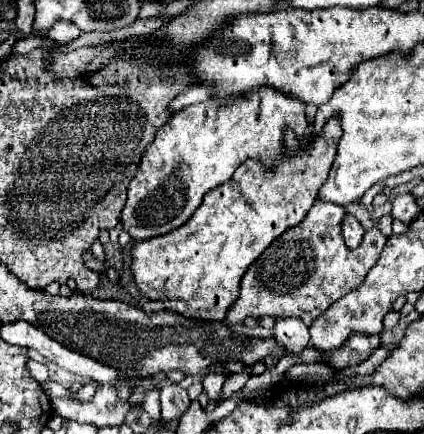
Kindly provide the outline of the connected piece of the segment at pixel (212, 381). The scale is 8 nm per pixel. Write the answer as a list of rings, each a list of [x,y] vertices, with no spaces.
[[[208,372],[206,378],[204,378],[204,390],[208,392],[208,408],[206,410],[214,410],[218,406],[218,400],[220,400],[220,388],[224,384],[224,378],[216,372]]]

